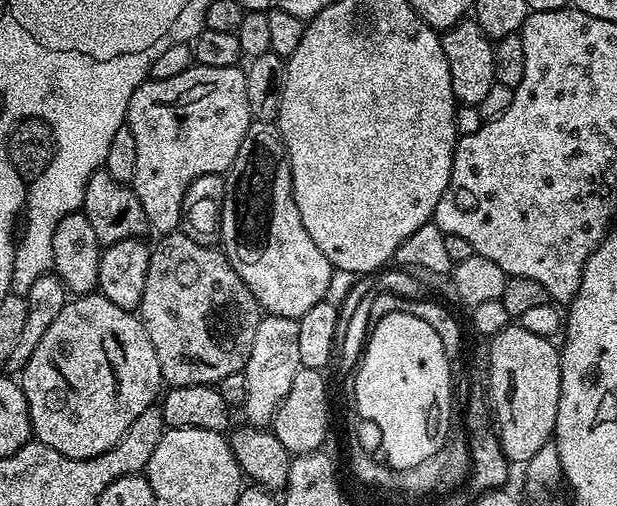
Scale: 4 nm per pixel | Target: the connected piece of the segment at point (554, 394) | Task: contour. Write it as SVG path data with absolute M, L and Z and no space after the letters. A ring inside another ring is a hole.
M510 323L509 327L504 328L499 334L495 334L489 340L490 346L490 384L488 386L489 399L491 401L492 415L495 417L495 425L498 438L501 440L503 454L509 460L510 465L524 466L529 463L531 458L535 458L535 454L539 454L539 450L543 450L543 446L550 443L554 439L557 430L557 415L559 414L559 398L561 397L561 353L558 345L553 345L554 341L547 336L539 334L531 334L531 330L523 330L520 323Z

